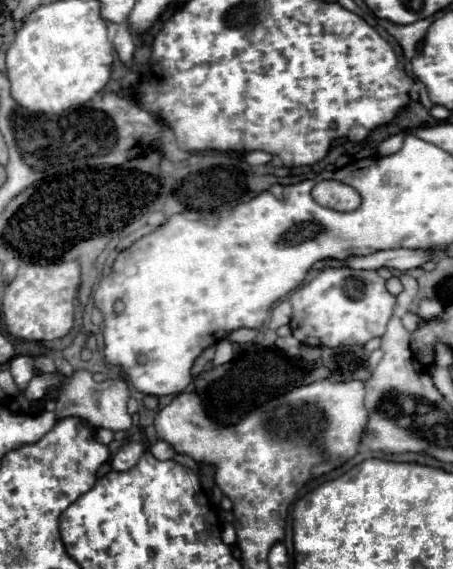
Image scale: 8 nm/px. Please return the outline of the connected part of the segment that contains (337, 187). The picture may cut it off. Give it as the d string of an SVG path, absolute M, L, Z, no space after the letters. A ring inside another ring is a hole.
M321 180L313 186L313 198L317 204L337 210L337 212L351 212L361 204L361 196L355 188L339 182L339 180Z

